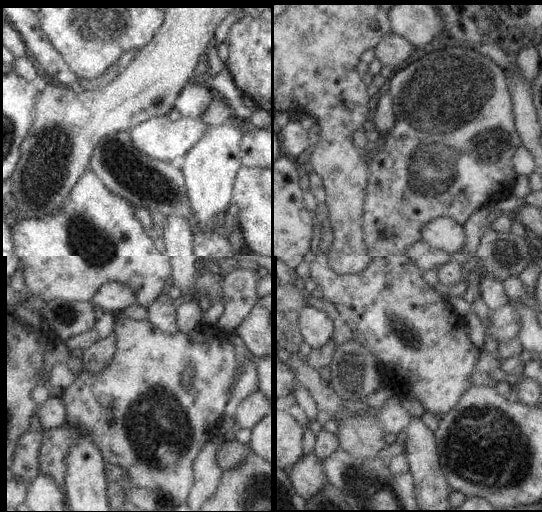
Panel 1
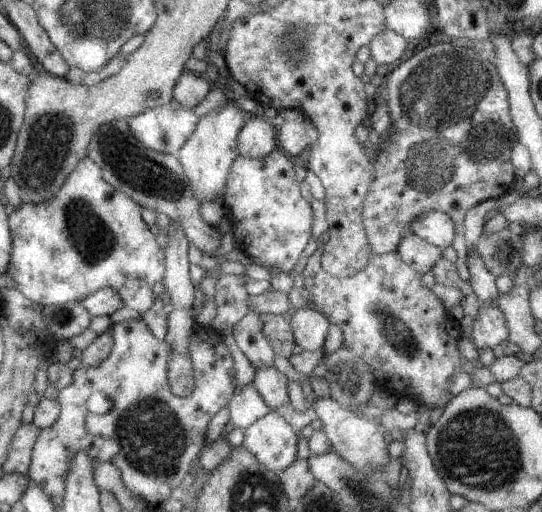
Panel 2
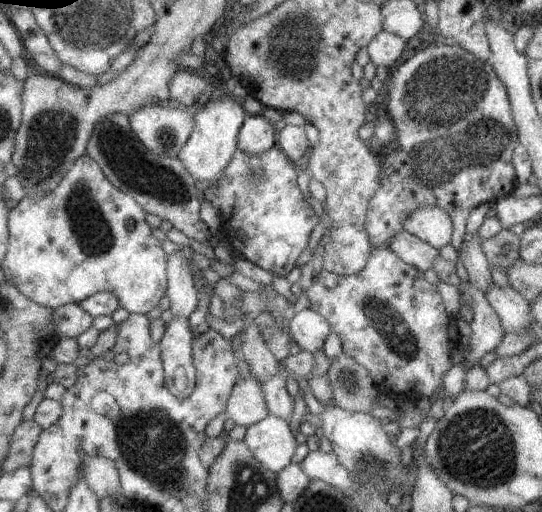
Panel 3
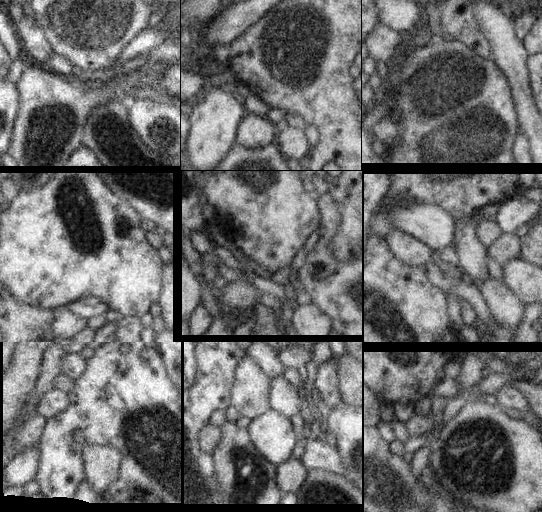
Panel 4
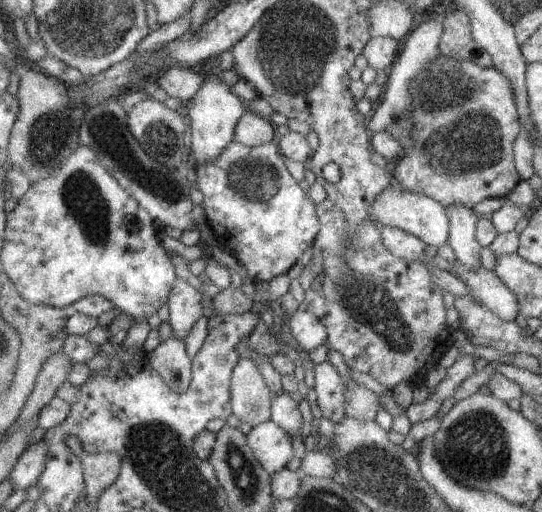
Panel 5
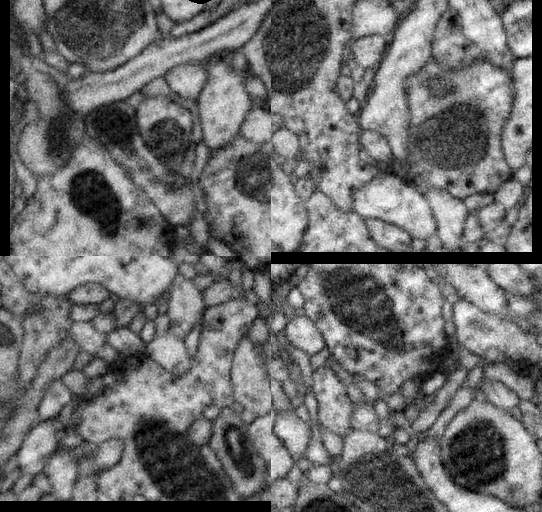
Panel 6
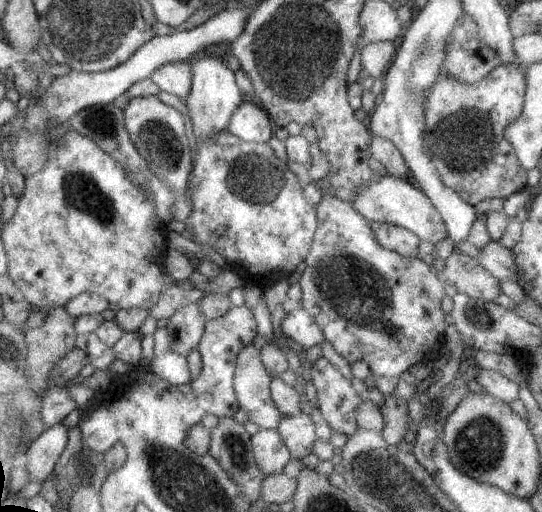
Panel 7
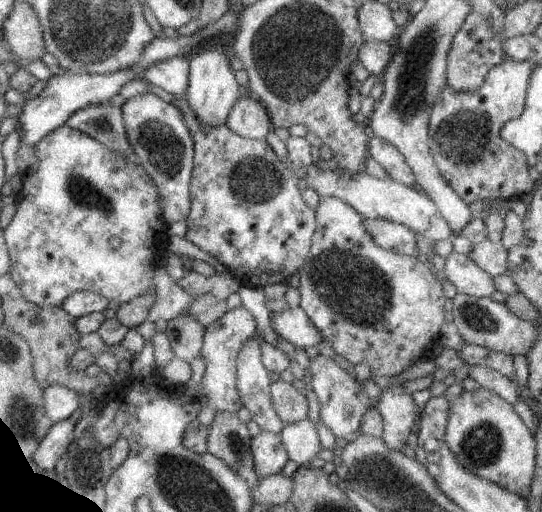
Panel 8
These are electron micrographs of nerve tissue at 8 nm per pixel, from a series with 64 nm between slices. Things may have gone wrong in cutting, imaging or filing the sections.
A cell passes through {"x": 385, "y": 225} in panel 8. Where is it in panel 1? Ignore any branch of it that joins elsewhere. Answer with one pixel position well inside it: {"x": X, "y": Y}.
{"x": 429, "y": 256}

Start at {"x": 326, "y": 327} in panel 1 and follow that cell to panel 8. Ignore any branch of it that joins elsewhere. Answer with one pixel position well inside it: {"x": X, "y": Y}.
{"x": 295, "y": 325}

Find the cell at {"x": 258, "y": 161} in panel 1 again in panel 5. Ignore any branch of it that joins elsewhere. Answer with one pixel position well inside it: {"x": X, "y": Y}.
{"x": 255, "y": 130}

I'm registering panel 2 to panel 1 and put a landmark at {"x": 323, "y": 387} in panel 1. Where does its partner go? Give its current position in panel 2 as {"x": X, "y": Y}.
{"x": 317, "y": 389}

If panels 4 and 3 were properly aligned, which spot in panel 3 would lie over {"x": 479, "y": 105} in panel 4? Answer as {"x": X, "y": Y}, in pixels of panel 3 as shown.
{"x": 479, "y": 113}

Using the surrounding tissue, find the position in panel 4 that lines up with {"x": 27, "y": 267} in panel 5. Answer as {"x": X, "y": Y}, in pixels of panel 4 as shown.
{"x": 19, "y": 269}

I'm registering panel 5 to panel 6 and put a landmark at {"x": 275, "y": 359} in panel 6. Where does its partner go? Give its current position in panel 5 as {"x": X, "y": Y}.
{"x": 275, "y": 352}

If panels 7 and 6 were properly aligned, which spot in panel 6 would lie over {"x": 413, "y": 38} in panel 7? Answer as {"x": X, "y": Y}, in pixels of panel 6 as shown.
{"x": 403, "y": 33}

